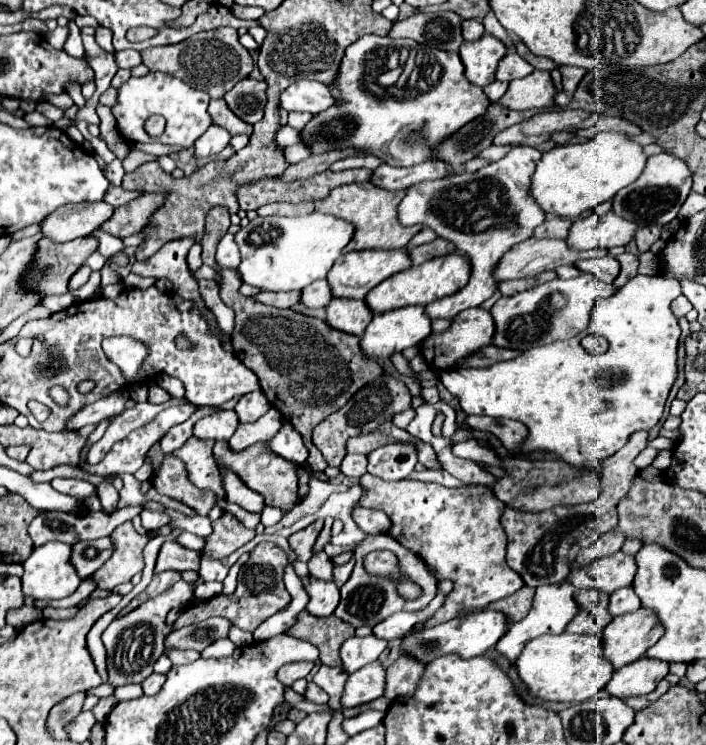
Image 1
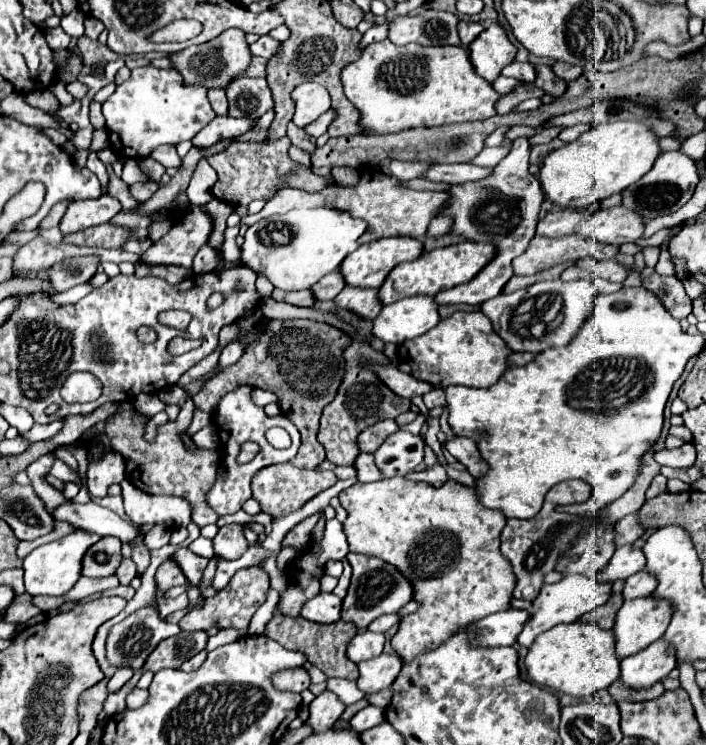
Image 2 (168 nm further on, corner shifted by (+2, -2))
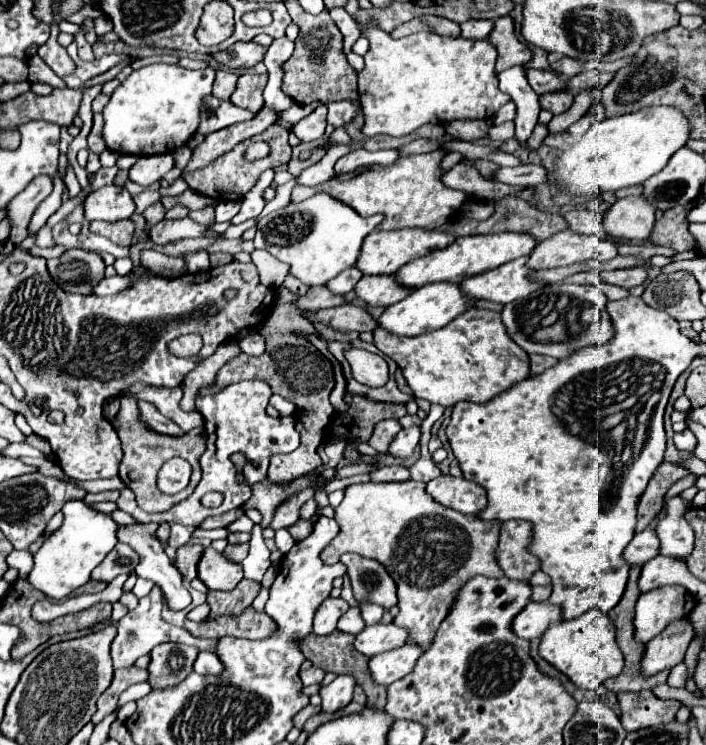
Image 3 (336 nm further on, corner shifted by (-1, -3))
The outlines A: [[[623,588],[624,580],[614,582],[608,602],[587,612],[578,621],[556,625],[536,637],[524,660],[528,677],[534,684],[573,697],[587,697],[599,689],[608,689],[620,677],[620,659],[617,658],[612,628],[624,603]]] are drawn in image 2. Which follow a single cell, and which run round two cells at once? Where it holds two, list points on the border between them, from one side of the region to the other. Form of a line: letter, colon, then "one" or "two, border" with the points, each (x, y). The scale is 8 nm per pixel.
A: two, border (578, 621), (593, 621), (602, 628), (611, 630)

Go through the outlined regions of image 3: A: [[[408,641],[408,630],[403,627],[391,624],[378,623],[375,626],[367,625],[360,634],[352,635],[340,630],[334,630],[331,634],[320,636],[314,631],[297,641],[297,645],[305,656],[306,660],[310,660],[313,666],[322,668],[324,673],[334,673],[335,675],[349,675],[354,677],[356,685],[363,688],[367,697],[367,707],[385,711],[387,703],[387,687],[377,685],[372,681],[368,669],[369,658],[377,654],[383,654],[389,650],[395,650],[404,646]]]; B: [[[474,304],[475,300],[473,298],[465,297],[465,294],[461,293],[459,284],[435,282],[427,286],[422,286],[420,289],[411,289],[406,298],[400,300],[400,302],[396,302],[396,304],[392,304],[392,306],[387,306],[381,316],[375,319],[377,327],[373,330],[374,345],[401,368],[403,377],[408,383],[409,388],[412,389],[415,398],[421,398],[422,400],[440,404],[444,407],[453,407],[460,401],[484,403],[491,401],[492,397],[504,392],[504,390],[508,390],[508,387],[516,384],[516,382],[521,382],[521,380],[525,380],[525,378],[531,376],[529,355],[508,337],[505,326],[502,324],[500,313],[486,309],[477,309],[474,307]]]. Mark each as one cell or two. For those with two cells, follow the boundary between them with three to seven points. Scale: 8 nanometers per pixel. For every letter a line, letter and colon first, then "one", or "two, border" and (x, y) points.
A: two, border (355, 635), (352, 644), (368, 659)
B: two, border (473, 306), (457, 314), (447, 324), (419, 335), (400, 336), (376, 327)

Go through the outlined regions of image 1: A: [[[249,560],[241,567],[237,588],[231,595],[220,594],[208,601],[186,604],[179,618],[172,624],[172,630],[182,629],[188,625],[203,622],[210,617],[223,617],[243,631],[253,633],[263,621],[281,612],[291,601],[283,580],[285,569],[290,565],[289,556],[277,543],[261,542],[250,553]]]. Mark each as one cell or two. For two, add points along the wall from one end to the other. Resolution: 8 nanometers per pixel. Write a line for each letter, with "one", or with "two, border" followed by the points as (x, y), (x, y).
A: one

